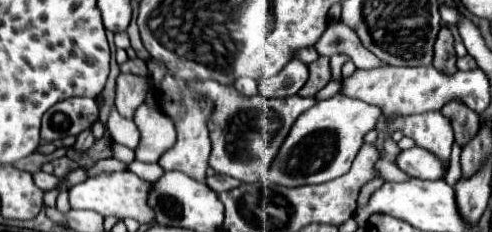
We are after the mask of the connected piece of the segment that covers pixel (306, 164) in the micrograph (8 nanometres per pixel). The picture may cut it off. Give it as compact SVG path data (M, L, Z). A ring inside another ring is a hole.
M333 95L331 99L315 103L293 123L289 135L279 147L271 167L265 171L263 179L283 187L319 185L341 177L349 171L359 147L363 145L365 133L375 129L381 109L347 95Z

